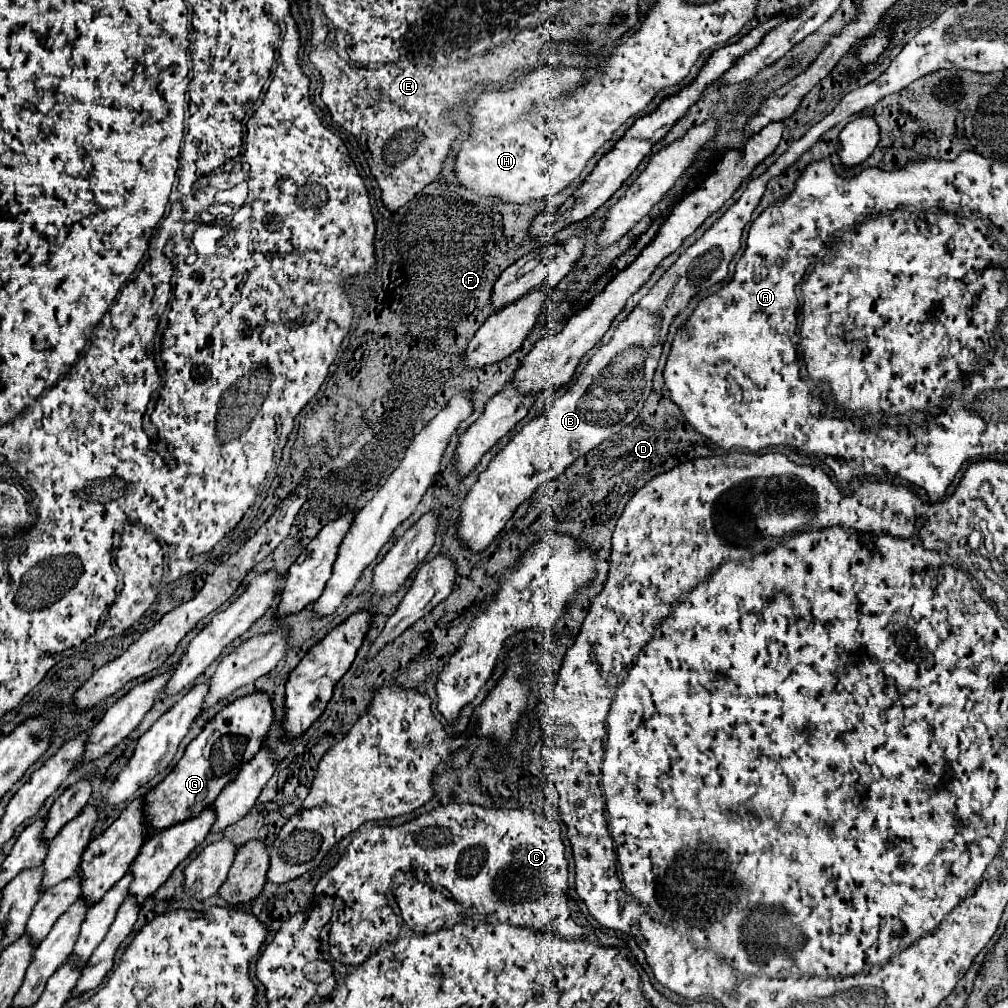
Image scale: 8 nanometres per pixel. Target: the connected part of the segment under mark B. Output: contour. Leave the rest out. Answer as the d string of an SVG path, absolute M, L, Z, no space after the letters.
M761 176L753 178L741 198L711 228L707 228L707 232L661 276L651 292L641 298L633 312L617 326L609 344L603 344L591 356L577 382L569 386L569 390L557 398L551 408L527 422L521 432L517 432L509 444L497 452L487 470L479 474L479 480L473 484L461 506L459 520L459 536L471 550L479 552L487 548L513 516L515 508L525 502L537 486L563 474L579 456L587 454L639 416L651 392L653 374L671 320L683 312L691 296L725 280L727 266L741 246L743 228L751 220L763 192L765 186L761 186Z

